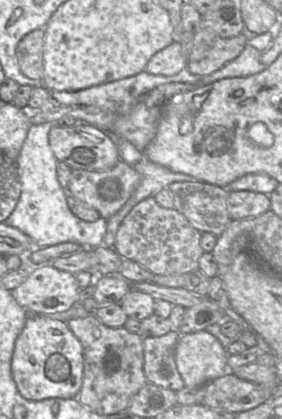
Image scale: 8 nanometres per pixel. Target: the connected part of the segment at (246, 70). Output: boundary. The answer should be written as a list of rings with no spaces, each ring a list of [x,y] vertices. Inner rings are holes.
[[[247,43],[239,56],[217,71],[200,76],[200,82],[191,85],[201,86],[224,78],[248,77],[257,74],[266,68],[261,61],[261,54],[262,52]]]

